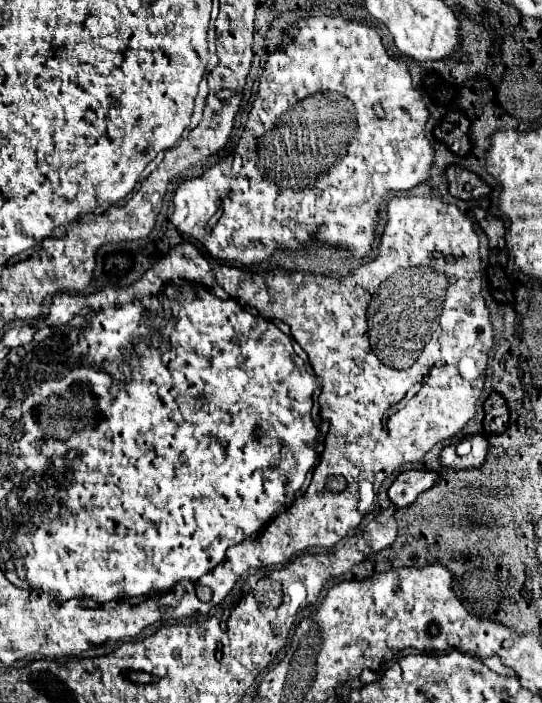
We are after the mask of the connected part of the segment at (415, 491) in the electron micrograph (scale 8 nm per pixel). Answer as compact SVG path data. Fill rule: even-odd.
M426 469L404 471L396 477L392 487L388 489L388 495L396 507L406 507L414 503L416 497L426 489L430 489L436 481L438 481L436 471L426 471Z

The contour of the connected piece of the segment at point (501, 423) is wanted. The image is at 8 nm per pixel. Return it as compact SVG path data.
M492 393L486 403L484 403L484 431L486 433L504 433L504 429L508 427L508 419L510 419L510 411L504 403L504 397L500 393Z

